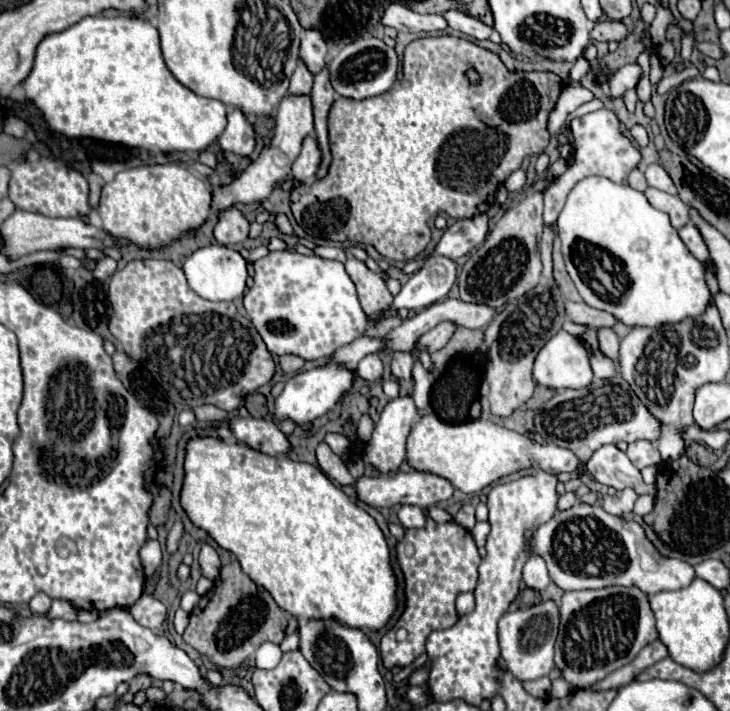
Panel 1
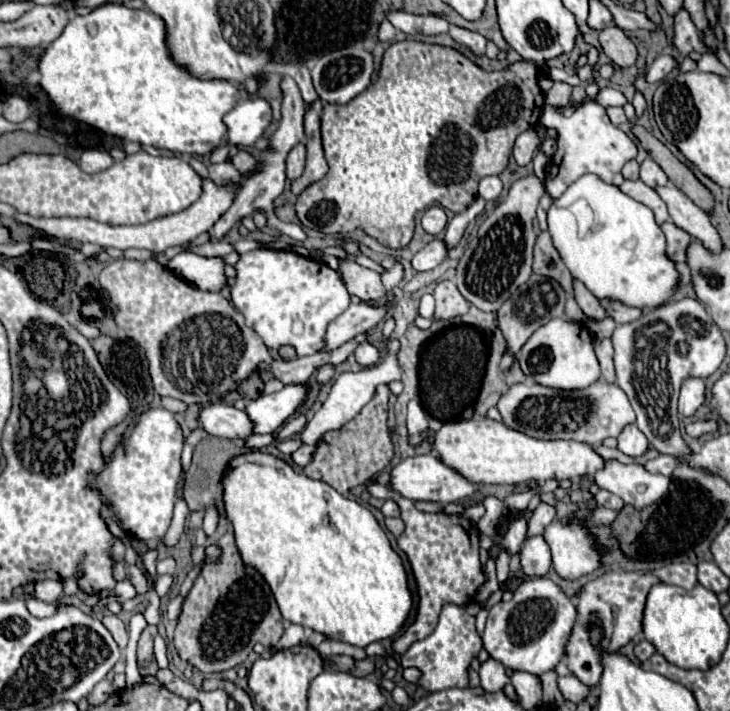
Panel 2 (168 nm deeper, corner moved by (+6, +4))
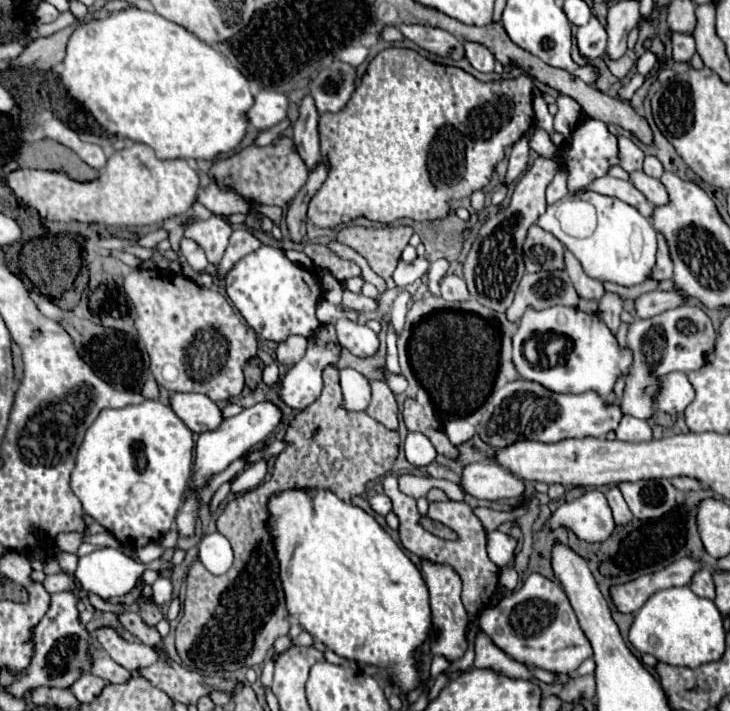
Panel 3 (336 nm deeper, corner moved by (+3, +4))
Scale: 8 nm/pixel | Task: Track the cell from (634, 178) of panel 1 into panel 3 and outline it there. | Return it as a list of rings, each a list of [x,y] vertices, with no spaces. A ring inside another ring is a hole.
[[[618,136],[618,148],[620,148],[620,166],[626,170],[626,172],[636,172],[636,170],[642,170],[642,162],[644,162],[644,152],[634,144],[630,142],[628,138],[624,136]]]

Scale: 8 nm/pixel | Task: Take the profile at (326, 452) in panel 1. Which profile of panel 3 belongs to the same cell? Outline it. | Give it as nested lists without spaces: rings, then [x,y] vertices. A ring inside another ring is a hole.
[[[394,474],[384,476],[382,486],[384,486],[384,494],[394,504],[394,514],[400,518],[400,542],[402,542],[402,546],[408,552],[416,554],[418,558],[424,558],[424,560],[428,560],[432,564],[448,564],[448,566],[452,566],[454,572],[460,576],[460,580],[464,584],[462,602],[464,602],[464,606],[466,606],[468,612],[478,614],[482,610],[482,606],[486,608],[488,602],[490,602],[490,596],[496,590],[500,568],[486,554],[486,532],[484,532],[482,522],[474,516],[472,508],[466,502],[452,502],[452,500],[448,500],[448,502],[432,502],[430,504],[426,518],[442,522],[442,524],[450,526],[458,534],[458,540],[442,540],[442,538],[430,534],[428,530],[424,530],[418,524],[418,522],[422,522],[424,516],[418,512],[416,500],[410,498],[410,496],[406,496],[406,494],[402,494],[398,490]]]

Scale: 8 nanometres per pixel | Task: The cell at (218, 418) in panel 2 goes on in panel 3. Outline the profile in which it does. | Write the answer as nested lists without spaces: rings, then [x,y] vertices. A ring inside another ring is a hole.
[[[174,392],[170,396],[172,410],[178,418],[196,434],[208,432],[222,424],[222,410],[204,394],[188,394],[188,392]]]

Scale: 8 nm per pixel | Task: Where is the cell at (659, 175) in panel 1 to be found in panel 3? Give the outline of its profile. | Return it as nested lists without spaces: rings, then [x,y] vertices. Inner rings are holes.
[[[646,156],[646,160],[644,160],[644,172],[648,176],[652,176],[652,178],[660,178],[664,168],[662,168],[662,164],[654,156]]]

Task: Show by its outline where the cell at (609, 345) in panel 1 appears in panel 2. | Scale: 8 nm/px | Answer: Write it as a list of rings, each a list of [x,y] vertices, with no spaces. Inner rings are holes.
[[[573,280],[573,298],[577,300],[579,308],[593,320],[601,320],[605,318],[605,308],[599,304],[599,300],[585,288],[585,284],[581,284],[579,280]]]

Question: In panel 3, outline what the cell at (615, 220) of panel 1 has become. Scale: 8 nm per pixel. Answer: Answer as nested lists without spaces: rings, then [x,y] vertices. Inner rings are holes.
[[[584,190],[548,206],[538,226],[556,236],[594,280],[630,288],[646,282],[656,266],[656,230],[648,218],[620,198]]]

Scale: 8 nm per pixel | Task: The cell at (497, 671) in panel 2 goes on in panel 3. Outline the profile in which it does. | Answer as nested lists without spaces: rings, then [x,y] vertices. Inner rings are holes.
[[[484,632],[476,634],[474,650],[476,650],[476,660],[474,660],[476,668],[486,668],[486,670],[504,674],[508,678],[540,680],[540,682],[546,682],[546,684],[554,684],[556,682],[556,676],[552,672],[544,672],[540,668],[528,668],[528,666],[512,660],[510,656],[506,656],[500,648],[496,648],[492,644],[492,640]]]

